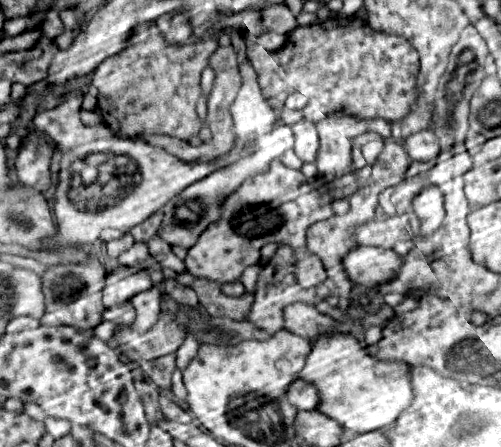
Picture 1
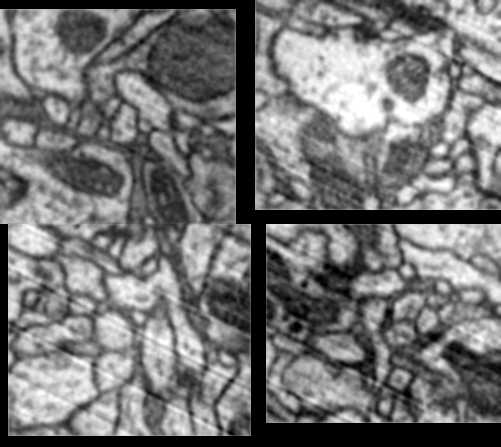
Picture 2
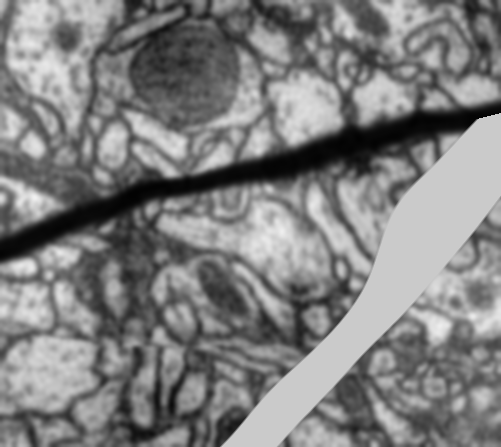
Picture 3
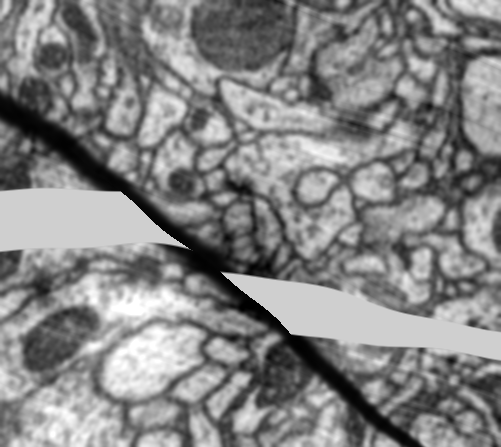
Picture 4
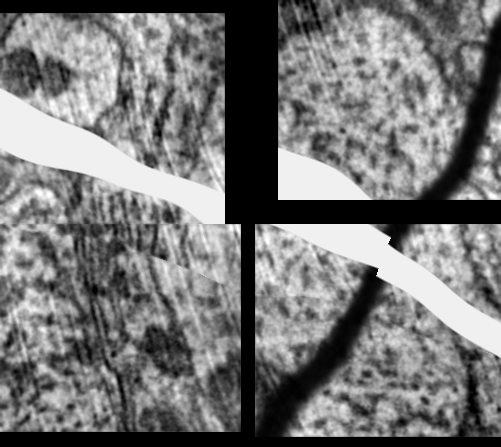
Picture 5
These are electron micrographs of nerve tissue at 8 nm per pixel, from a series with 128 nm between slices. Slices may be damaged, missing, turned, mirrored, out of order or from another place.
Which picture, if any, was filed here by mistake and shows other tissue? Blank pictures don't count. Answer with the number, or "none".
5

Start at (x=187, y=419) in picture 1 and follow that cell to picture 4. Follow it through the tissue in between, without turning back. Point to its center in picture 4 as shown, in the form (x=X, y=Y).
(x=373, y=391)

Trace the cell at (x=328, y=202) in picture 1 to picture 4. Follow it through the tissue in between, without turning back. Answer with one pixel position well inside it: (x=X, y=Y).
(x=268, y=167)

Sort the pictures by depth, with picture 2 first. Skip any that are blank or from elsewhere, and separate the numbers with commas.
2, 3, 4, 1

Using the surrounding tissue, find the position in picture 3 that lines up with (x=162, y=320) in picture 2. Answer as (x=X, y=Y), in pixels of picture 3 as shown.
(x=103, y=302)

